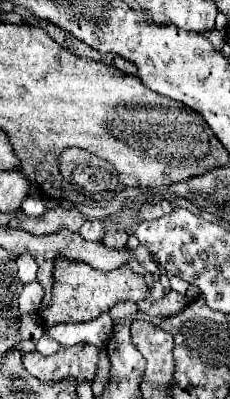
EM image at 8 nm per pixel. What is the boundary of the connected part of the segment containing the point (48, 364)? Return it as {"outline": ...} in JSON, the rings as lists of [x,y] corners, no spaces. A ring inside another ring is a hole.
{"outline":[[[64,347],[62,351],[44,357],[38,351],[24,355],[24,367],[30,375],[38,377],[42,383],[56,383],[62,377],[74,375],[78,383],[92,381],[98,363],[98,347]]]}

